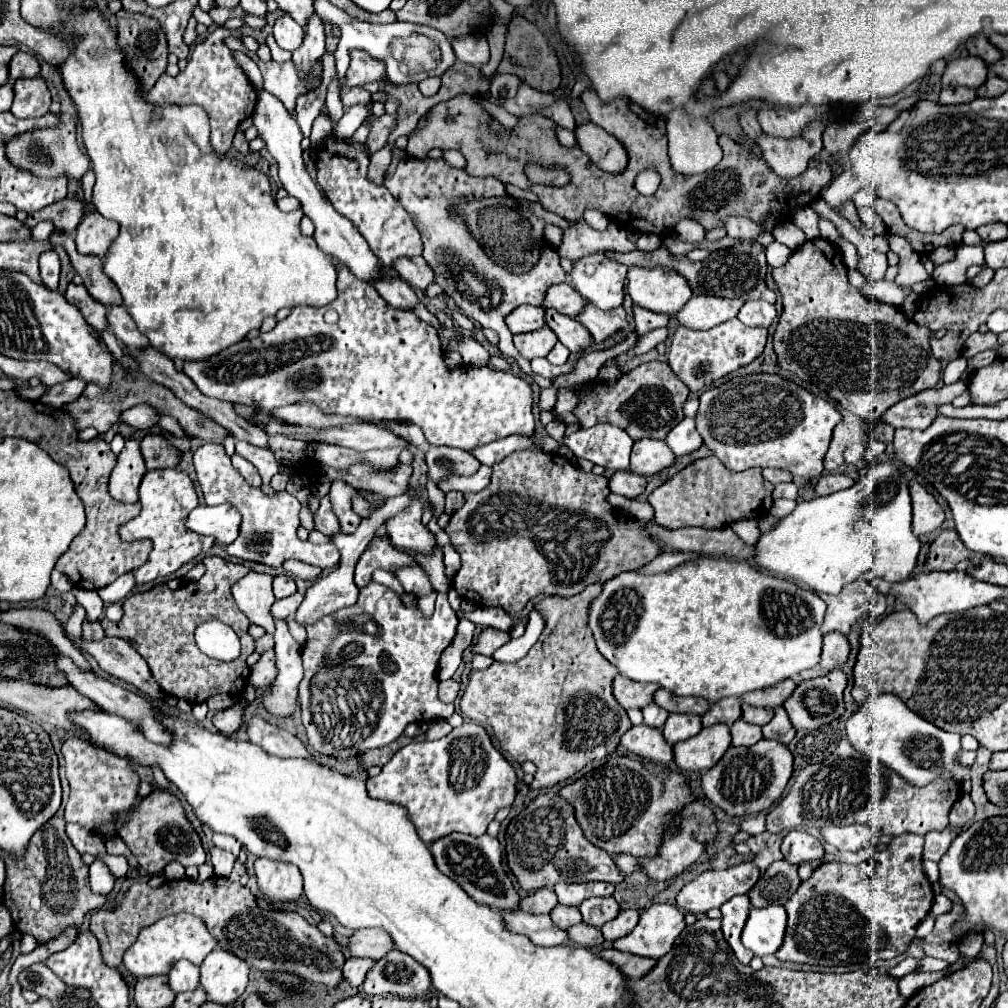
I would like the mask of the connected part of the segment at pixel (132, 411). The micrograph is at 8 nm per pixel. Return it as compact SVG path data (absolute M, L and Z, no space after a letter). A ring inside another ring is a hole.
M138 404L138 406L132 406L128 410L124 410L120 414L120 420L126 422L130 428L134 430L142 430L142 432L148 432L156 426L158 422L158 410L154 410L152 406L148 404Z

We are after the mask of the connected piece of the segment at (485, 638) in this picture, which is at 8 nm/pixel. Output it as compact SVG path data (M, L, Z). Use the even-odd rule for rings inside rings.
M495 628L484 629L478 638L478 644L474 646L476 654L492 656L500 646L504 646L511 639L509 632L503 632Z

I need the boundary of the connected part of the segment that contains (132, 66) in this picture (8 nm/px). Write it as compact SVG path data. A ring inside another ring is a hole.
M120 10L116 14L116 22L118 22L118 46L124 52L124 66L138 80L140 88L138 92L146 94L150 86L154 86L158 76L166 70L166 58L168 58L166 38L164 34L158 36L160 30L158 20L152 20L150 16L144 14L126 14L124 10Z

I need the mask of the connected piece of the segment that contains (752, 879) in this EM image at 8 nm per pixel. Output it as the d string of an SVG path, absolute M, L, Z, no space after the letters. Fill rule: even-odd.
M750 862L726 870L706 870L680 890L676 896L678 908L692 914L720 908L732 896L746 894L756 884L758 876L758 868Z

